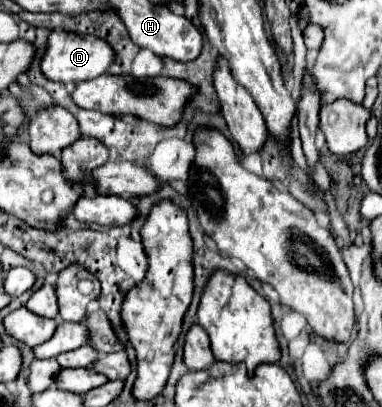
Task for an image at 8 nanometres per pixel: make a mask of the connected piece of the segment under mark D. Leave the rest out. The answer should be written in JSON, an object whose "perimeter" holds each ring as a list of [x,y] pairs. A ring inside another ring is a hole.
{"perimeter":[[[54,30],[48,36],[48,44],[46,44],[46,52],[42,56],[40,62],[40,70],[48,80],[54,82],[62,82],[62,84],[70,84],[70,82],[82,82],[82,80],[92,80],[100,74],[104,74],[104,70],[114,62],[114,50],[100,38],[92,36],[92,34],[70,34],[64,30]]]}

